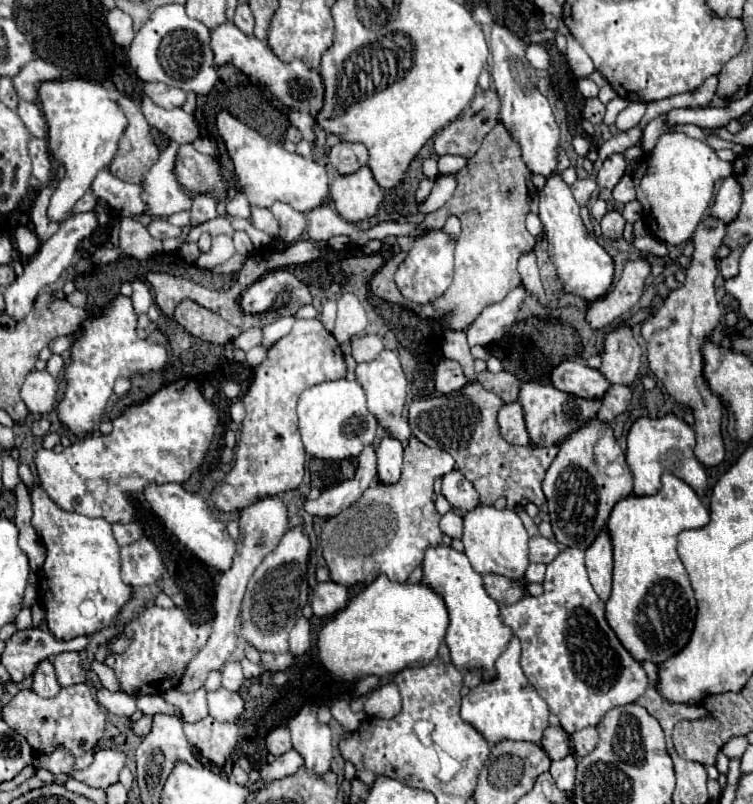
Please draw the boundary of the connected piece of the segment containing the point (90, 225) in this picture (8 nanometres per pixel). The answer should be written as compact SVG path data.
M87 212L87 214L77 214L77 216L71 216L67 220L61 222L59 230L41 244L41 248L37 250L35 258L25 266L23 274L15 278L13 284L9 284L5 290L3 290L3 298L5 298L5 310L3 314L15 318L15 320L23 320L29 310L33 308L33 302L37 298L37 294L41 290L45 290L47 286L51 286L53 282L59 280L59 276L73 264L73 256L77 252L77 244L81 242L81 238L89 236L97 226L97 218L95 218L95 212Z

